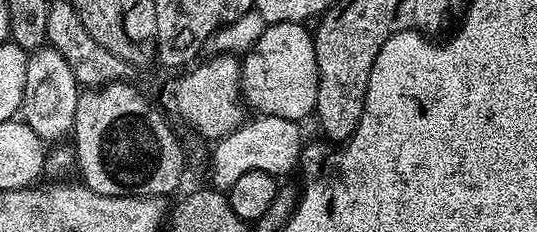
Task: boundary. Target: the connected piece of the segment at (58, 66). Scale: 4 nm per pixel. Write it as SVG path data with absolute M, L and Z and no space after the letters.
M49 48L33 51L27 57L26 63L28 64L28 72L24 72L24 96L22 97L22 109L20 111L21 121L26 122L28 128L32 128L32 132L36 132L36 136L42 138L43 143L58 142L65 134L67 137L74 129L74 113L76 112L76 104L80 93L76 76L72 76L72 68L68 68L64 56L60 56L60 52Z

